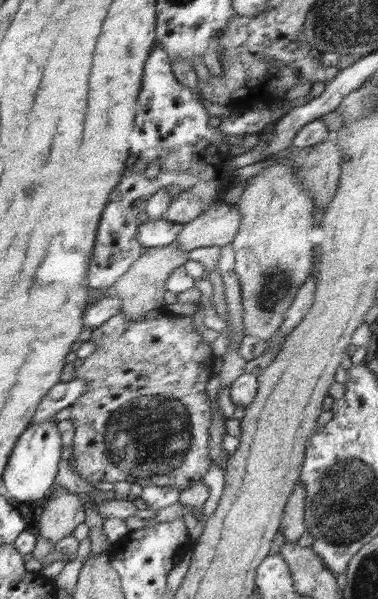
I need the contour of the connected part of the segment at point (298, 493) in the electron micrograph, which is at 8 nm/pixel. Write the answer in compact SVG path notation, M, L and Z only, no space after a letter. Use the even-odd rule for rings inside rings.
M299 482L284 506L279 531L288 542L297 542L297 539L309 533L304 519L306 496L306 489Z

